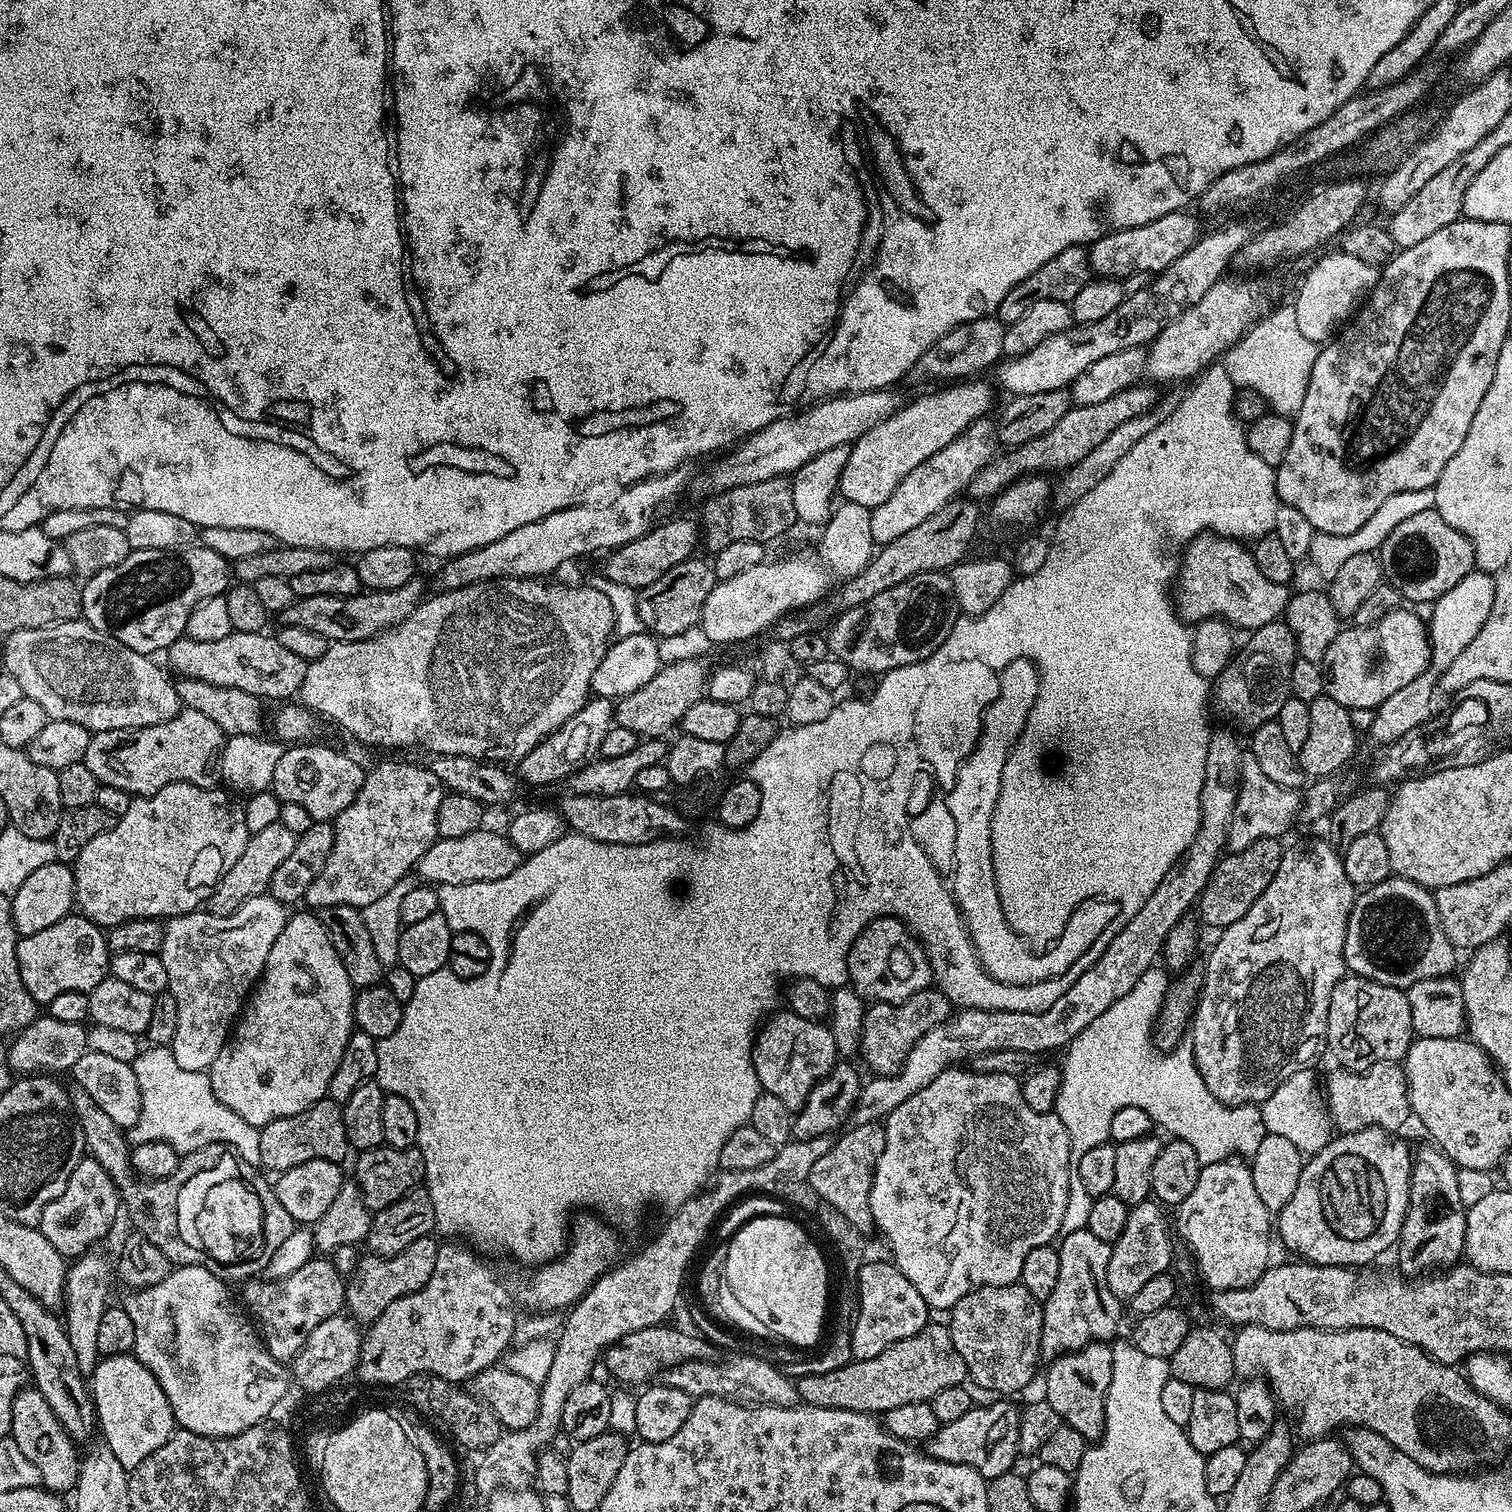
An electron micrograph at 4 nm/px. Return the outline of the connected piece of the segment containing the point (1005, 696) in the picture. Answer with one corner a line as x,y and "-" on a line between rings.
1026,658
1008,663
998,675
998,698
983,716
983,730
975,750
967,756
966,762
962,762
954,786
946,792
946,803
955,821
954,867
950,872
950,887
984,969
998,982
1033,984
1070,970
1070,966
1074,966
1074,962
1090,950
1098,934
1102,934
1106,926
1116,920
1118,909
1113,900
1082,902
1072,911
1060,939
1047,950
1033,950
1006,922
992,857
992,815
998,802
1006,759
1013,755
1029,712
1037,700
1040,676
1033,661

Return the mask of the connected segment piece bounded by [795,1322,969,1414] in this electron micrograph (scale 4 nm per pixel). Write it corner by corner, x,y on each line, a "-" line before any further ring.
929,1322
918,1334
894,1342
894,1346
874,1358
853,1360
826,1374
797,1376
795,1382
801,1401
810,1406
883,1414
894,1410
894,1406
907,1406
909,1402
931,1402
938,1390
964,1384
968,1379
968,1367
962,1362
962,1354
954,1350
951,1331
945,1325
943,1328
936,1322

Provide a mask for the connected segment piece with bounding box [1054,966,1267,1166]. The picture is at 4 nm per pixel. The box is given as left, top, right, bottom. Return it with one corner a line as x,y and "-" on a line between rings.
1160,966
1148,968
1146,974
1142,974
1142,978
1134,982
1134,990
1130,990
1130,994
1124,995
1123,998
1118,998
1118,1002
1110,1006
1110,1010
1098,1014
1098,1018
1094,1018
1094,1022
1090,1022
1090,1026
1086,1026
1082,1034
1072,1039
1072,1043
1063,1053
1064,1064
1062,1063
1060,1068
1060,1089
1056,1095
1054,1111
1059,1116
1062,1126
1066,1126
1073,1161
1082,1158
1086,1150
1094,1150
1094,1146
1109,1139
1110,1121
1114,1114
1118,1114
1118,1110
1122,1110
1122,1106
1138,1106
1146,1110
1157,1129
1165,1128
1169,1137
1190,1142
1190,1146
1194,1146
1194,1154
1198,1154
1201,1166
1233,1159
1245,1148
1246,1143
1251,1149
1255,1149
1266,1135
1262,1111
1257,1105
1229,1106
1214,1098
1198,1070
1191,1047
1177,1046
1163,1054
1154,1047
1154,1025
1170,983
1170,976
1167,974
1169,975

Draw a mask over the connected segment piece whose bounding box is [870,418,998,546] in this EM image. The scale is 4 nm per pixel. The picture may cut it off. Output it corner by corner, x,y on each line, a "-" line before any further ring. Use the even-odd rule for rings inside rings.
985,418
973,422
966,431
958,434
958,438
954,438
954,442
950,442
950,446
938,450
938,454
930,454
922,466
914,466
914,470
898,482
894,494
890,494
882,506
871,509
870,532
877,545
883,546
894,542
894,538
902,538
902,534
926,522
930,514
938,514
942,506
957,499
967,489
974,474
978,474
978,470
982,470
997,455
998,428
990,421

